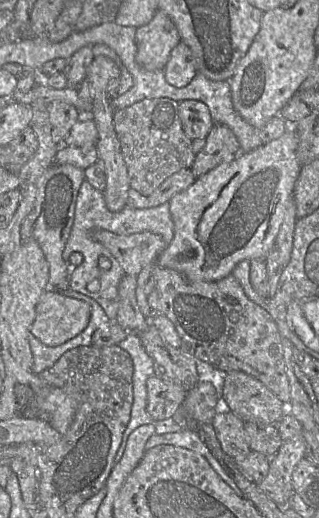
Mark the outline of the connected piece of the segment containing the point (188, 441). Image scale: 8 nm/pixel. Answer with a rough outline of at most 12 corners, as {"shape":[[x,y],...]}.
{"shape":[[196,429],[154,434],[145,450],[158,445],[179,446],[200,454],[239,497],[222,462],[211,453]]}

